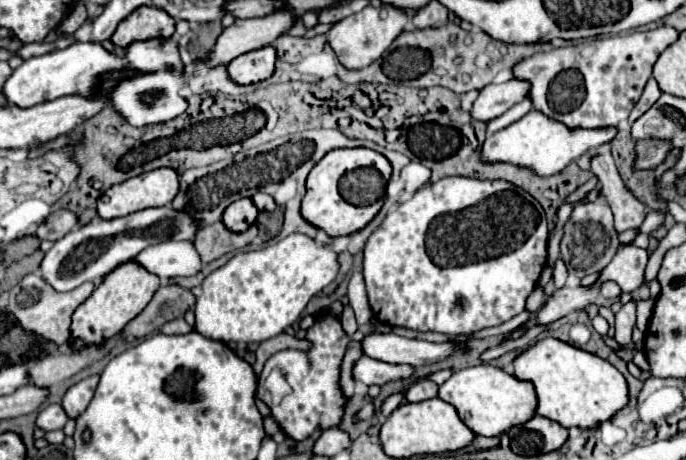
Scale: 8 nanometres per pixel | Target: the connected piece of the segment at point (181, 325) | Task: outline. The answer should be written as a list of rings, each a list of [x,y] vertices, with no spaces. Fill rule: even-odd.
[[[177,318],[177,320],[165,322],[159,332],[163,332],[163,334],[187,334],[187,332],[191,332],[191,330],[193,330],[193,328],[185,322],[185,318]]]

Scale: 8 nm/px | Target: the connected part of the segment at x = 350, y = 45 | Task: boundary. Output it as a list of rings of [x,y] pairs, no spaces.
[[[365,6],[361,12],[351,14],[349,18],[335,22],[329,30],[329,44],[333,48],[333,52],[337,54],[339,62],[349,68],[349,70],[359,70],[365,68],[369,64],[373,64],[377,58],[383,56],[383,52],[391,46],[391,42],[403,32],[403,26],[407,22],[409,14],[393,8],[393,6],[379,6],[379,8],[369,8]]]

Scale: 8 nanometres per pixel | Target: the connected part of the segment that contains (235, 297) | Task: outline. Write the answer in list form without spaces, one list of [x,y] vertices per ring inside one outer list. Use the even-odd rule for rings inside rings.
[[[289,234],[287,238],[267,248],[239,252],[225,266],[217,268],[203,280],[203,292],[201,296],[197,296],[197,304],[195,304],[197,332],[225,344],[227,342],[255,344],[269,340],[281,334],[293,322],[297,322],[307,302],[315,294],[319,294],[327,284],[331,284],[337,272],[339,272],[339,254],[333,252],[331,246],[319,246],[313,238],[305,234]]]

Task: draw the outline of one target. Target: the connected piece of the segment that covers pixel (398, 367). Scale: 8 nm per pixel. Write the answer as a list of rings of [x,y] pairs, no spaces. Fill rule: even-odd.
[[[363,356],[353,368],[355,380],[361,380],[367,386],[371,386],[371,384],[381,386],[381,384],[393,382],[393,380],[405,380],[405,378],[411,378],[413,372],[415,372],[415,368],[409,364],[385,364],[381,360],[373,360],[369,356]]]

